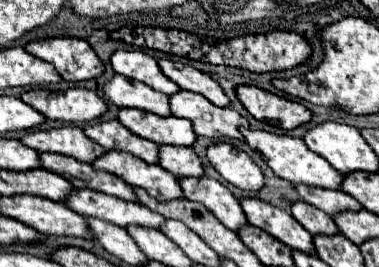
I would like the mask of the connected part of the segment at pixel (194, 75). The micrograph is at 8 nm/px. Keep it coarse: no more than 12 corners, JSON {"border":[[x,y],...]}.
{"border":[[172,60],[160,70],[182,90],[198,92],[216,106],[228,98],[208,74]]}

